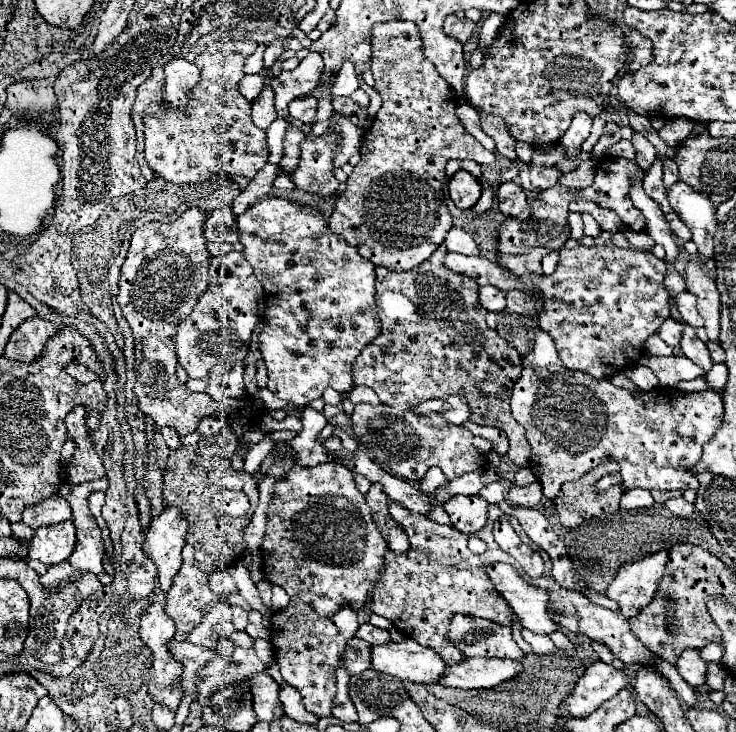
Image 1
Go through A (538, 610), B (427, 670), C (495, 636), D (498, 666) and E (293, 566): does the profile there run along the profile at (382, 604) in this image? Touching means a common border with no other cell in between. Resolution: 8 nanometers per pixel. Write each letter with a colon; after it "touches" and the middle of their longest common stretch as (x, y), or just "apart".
A: touches (501, 595)
B: touches (429, 647)
C: touches (469, 615)
D: touches (455, 662)
E: touches (379, 576)

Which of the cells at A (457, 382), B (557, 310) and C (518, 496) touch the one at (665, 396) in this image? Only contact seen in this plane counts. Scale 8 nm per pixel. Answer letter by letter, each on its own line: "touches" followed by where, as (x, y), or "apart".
A: touches (513, 416)
B: touches (563, 363)
C: touches (540, 489)

